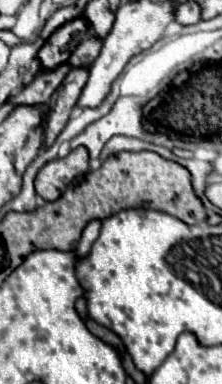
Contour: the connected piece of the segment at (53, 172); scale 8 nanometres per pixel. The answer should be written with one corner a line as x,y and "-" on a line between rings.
79,146
71,150
69,156
47,162
35,178
35,190
45,200
57,200
63,190
77,178
89,170
89,150

